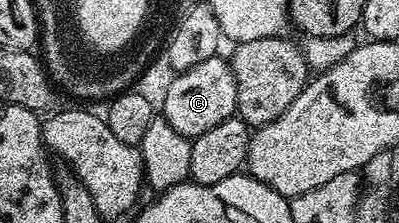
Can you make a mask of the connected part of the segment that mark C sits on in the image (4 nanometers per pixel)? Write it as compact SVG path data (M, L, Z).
M220 54L213 55L191 69L174 74L165 91L163 118L176 133L185 135L190 141L219 125L219 121L227 121L237 115L237 86L233 68L228 58L221 58Z

